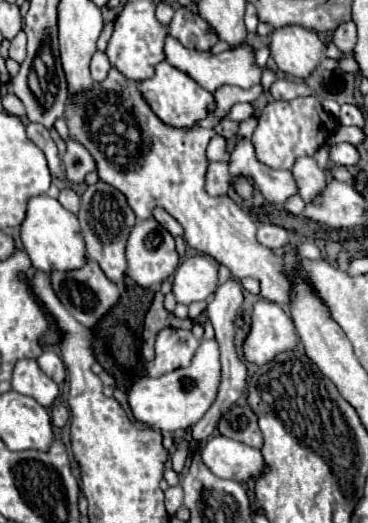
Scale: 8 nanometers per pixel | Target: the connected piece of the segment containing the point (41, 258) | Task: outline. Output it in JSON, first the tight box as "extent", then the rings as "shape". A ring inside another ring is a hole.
{"extent":[20,194,86,272],"shape":[[[46,194],[32,196],[28,200],[26,218],[20,226],[20,240],[36,270],[42,270],[42,272],[74,270],[86,262],[86,250],[84,250],[84,240],[82,240],[78,218],[66,208],[62,208],[58,200]]]}

